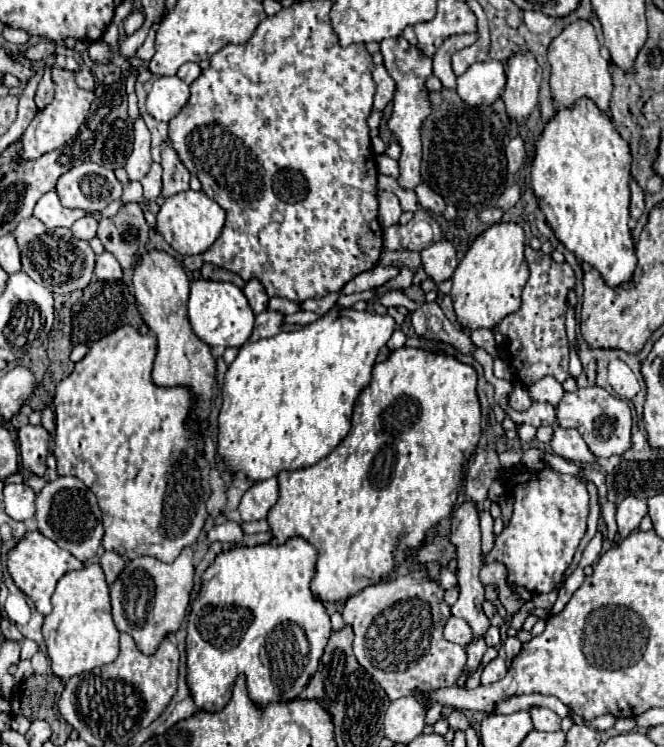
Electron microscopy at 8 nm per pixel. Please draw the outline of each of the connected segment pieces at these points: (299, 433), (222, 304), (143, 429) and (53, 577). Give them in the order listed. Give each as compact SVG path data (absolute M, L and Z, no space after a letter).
M333 307L319 321L305 325L299 331L281 331L275 337L257 343L245 343L239 349L233 365L225 373L223 403L219 411L217 451L231 473L243 471L251 481L265 481L279 475L283 469L301 469L317 463L351 429L353 405L359 393L371 383L371 369L379 349L395 331L395 319L369 311Z
M207 279L193 281L187 313L189 313L189 321L195 335L211 347L215 345L241 347L245 341L249 341L249 335L253 331L253 321L255 321L255 315L243 291L227 281L207 281Z
M119 327L117 331L101 337L99 341L91 343L89 353L83 357L83 361L79 361L73 369L73 373L63 379L57 385L55 391L55 457L57 457L57 473L59 475L73 475L77 479L81 479L97 497L99 501L99 509L103 511L103 527L105 527L105 535L103 535L103 549L105 551L113 551L117 555L121 555L125 561L133 561L135 557L141 555L151 555L163 563L173 563L177 559L177 555L181 553L183 547L191 547L203 525L207 519L207 497L209 497L209 461L205 457L205 427L201 427L199 423L189 421L189 411L193 407L193 395L187 387L157 387L151 381L151 369L153 369L153 359L155 359L155 351L157 351L157 339L153 335L141 335L135 327Z
M27 531L23 535L23 539L7 553L7 571L9 571L11 579L15 581L19 591L23 591L35 603L35 609L41 615L49 615L51 595L53 595L55 585L61 579L61 575L65 575L65 571L77 569L77 567L83 567L83 563L79 559L75 559L69 551L61 549L55 541L45 537L41 531Z

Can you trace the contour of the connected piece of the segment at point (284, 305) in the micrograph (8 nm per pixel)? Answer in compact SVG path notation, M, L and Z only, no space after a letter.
M272 297L269 300L268 309L279 311L283 314L293 314L300 310L299 305L283 297Z

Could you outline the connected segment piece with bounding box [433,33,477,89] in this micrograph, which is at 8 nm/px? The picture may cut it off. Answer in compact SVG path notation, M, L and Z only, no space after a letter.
M465 33L465 35L455 35L449 37L439 51L433 55L433 75L441 79L443 87L447 89L455 89L457 87L457 77L451 69L451 55L459 49L465 49L469 45L473 45L477 41L477 33Z

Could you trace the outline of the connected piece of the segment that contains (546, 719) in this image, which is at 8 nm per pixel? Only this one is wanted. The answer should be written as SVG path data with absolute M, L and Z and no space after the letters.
M533 707L531 711L531 719L533 719L533 727L537 731L557 731L561 725L561 717L553 715L553 711L543 709L543 707Z

